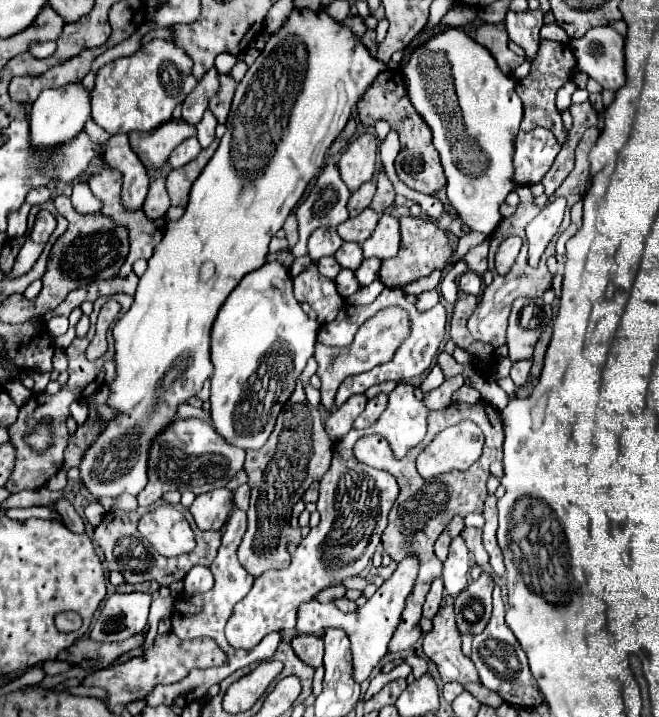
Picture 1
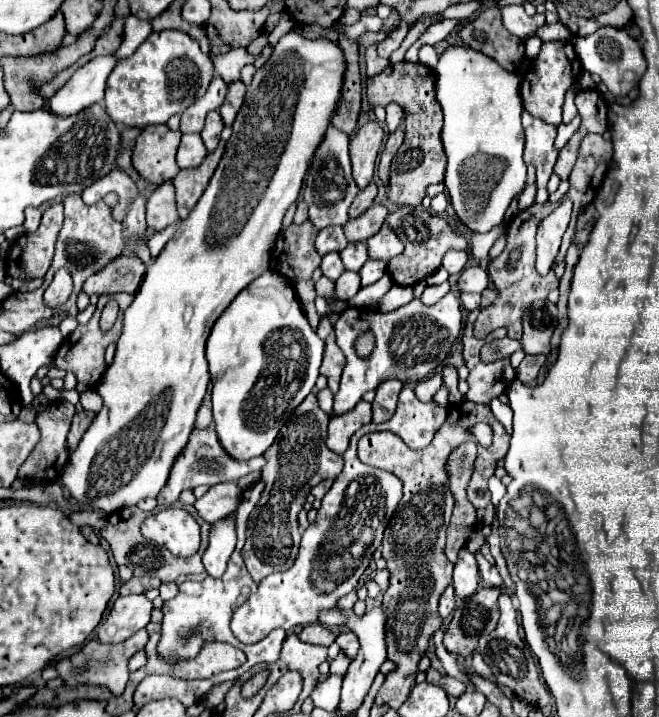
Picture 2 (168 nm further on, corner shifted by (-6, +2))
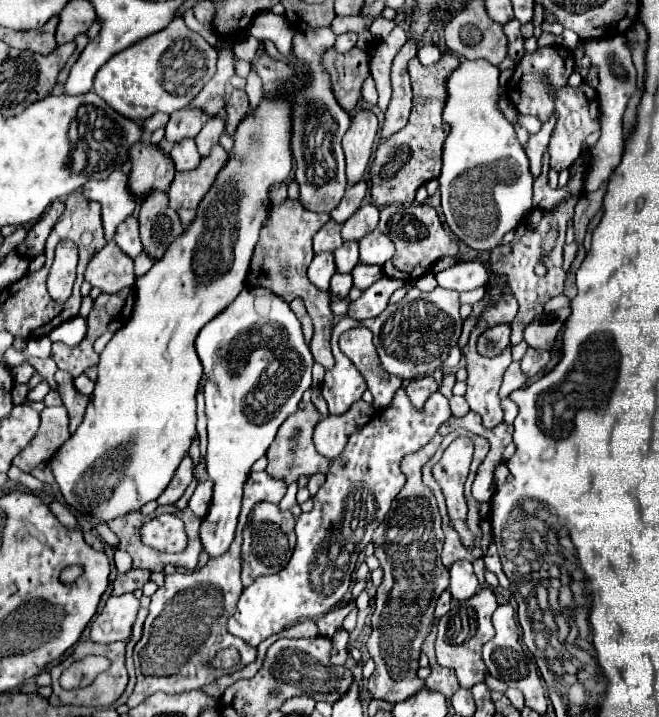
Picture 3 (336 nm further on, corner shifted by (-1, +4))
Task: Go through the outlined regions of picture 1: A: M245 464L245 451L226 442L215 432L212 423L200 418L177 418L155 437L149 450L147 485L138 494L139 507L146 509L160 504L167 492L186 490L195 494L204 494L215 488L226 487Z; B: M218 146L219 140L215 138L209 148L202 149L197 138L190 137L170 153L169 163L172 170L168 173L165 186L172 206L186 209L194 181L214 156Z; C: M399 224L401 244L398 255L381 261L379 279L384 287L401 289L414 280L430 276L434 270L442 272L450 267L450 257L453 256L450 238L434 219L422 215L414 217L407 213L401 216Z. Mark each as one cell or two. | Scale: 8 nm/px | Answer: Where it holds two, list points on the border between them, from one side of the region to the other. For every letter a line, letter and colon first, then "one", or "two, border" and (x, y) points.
A: one
B: two, border (203, 149), (184, 165), (172, 169)
C: one

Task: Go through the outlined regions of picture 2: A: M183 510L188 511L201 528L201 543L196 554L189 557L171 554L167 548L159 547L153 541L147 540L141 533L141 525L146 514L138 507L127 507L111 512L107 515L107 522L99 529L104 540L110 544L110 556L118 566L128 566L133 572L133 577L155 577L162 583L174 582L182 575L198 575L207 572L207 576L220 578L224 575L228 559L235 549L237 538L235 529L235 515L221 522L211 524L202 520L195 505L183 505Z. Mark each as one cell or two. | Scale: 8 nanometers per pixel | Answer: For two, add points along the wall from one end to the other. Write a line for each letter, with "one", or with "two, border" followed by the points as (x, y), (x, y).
A: two, border (211, 524), (208, 545), (201, 556), (205, 571)

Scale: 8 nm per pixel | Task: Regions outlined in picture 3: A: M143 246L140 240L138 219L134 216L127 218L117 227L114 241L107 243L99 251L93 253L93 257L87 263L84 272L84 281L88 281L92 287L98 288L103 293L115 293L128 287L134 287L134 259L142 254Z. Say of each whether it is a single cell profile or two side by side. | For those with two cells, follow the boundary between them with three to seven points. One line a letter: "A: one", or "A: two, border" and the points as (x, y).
A: two, border (114, 240), (123, 250), (133, 259)

